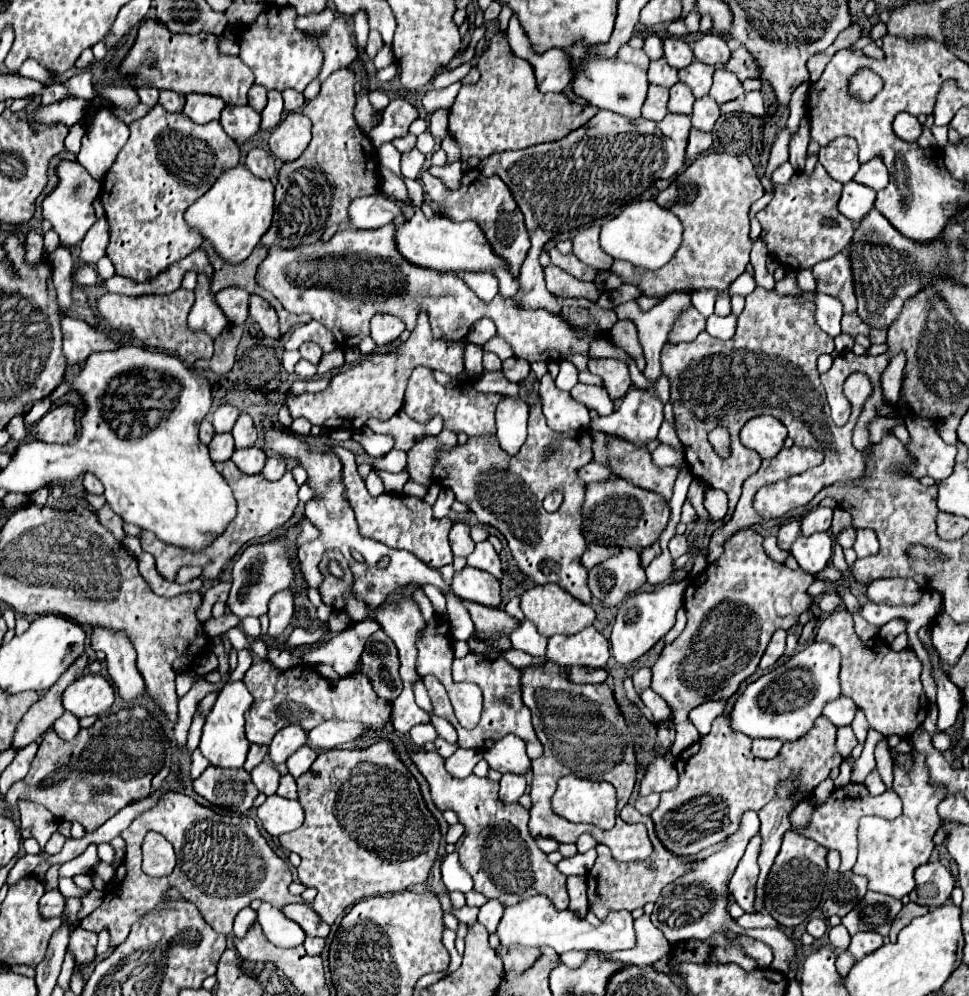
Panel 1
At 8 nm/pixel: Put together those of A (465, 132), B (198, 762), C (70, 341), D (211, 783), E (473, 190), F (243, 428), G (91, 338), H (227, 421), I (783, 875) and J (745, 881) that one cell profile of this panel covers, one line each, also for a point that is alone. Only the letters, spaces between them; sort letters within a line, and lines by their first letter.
A
B
C G
D
E
F
H
I
J

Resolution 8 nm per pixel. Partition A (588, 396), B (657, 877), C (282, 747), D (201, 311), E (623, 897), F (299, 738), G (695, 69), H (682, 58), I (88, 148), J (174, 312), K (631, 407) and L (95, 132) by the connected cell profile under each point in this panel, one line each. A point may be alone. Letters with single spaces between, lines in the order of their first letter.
A
B E
C F
D
G
H
I L
J
K

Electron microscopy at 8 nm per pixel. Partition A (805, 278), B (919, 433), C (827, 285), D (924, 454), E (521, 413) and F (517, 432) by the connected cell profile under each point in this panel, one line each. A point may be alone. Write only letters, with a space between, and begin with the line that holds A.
A
B D
C
E F

